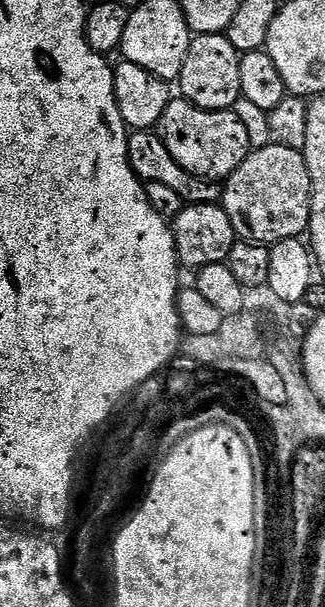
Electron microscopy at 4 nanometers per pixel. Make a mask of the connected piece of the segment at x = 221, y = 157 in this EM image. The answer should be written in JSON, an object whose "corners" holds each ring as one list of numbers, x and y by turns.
{"corners":[[184,99,170,100,167,111,163,111,161,116,159,135,167,151,171,151,171,159,175,159,179,167,191,171,196,177,230,177,251,152,247,129,233,112,207,111]]}

